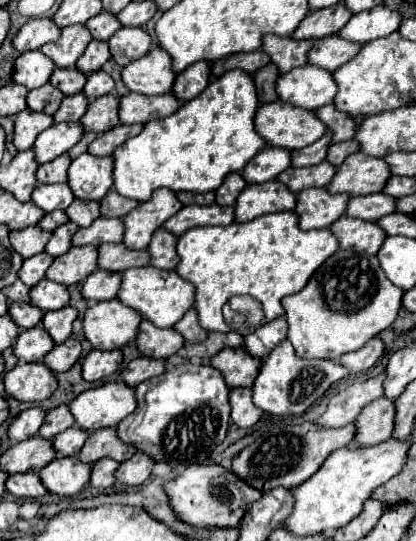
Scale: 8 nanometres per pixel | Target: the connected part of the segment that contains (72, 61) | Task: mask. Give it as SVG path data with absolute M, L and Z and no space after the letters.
M73 24L73 26L65 26L61 30L61 38L55 42L47 42L41 48L41 52L49 56L55 62L55 66L71 68L77 64L89 42L91 42L89 30L83 24L79 26Z

